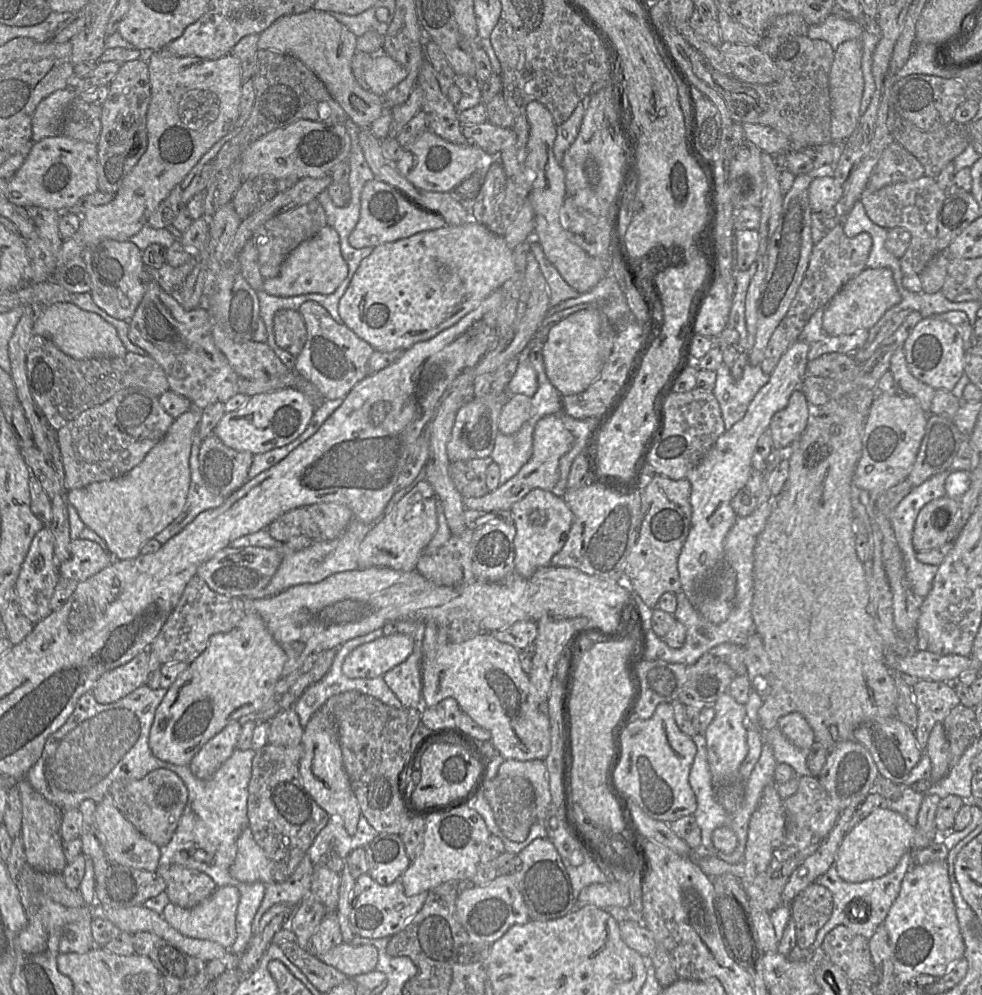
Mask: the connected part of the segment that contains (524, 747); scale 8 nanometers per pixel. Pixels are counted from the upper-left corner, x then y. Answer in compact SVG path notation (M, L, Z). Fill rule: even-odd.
M492 633L479 634L469 640L453 643L448 642L444 646L437 646L436 640L436 656L433 661L424 663L424 655L421 662L421 678L422 678L422 698L427 707L432 707L444 700L445 698L454 698L462 712L468 714L478 725L488 730L491 733L491 741L497 749L498 754L506 759L515 759L519 761L528 761L533 759L545 760L551 749L551 736L550 736L550 721L548 716L548 700L542 698L537 692L534 685L529 679L529 675L523 671L519 659L519 650L508 643L503 643L497 640Z

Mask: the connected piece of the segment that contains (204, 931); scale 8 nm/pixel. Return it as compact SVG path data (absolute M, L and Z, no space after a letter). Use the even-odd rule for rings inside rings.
M235 886L217 887L210 897L193 908L181 908L170 902L165 906L162 916L173 928L185 936L214 941L230 949L236 939L239 896L239 890Z

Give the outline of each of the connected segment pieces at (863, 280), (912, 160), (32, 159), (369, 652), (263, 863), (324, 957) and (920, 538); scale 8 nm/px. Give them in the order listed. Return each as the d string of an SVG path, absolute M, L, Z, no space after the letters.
M866 268L850 279L824 308L822 326L832 336L852 334L859 329L869 330L885 312L898 304L901 296L889 268Z
M893 141L880 156L866 189L877 191L890 184L916 180L924 174L921 162L901 144Z
M63 135L46 137L32 145L22 165L8 180L7 198L18 206L26 208L39 206L63 212L74 205L81 197L98 190L97 167L98 152L96 144Z
M383 635L353 649L345 658L342 672L348 678L376 678L404 662L413 651L411 636Z
M249 826L242 831L237 840L237 854L229 867L229 874L243 883L275 882L272 876L272 864L255 841Z
M342 943L316 957L348 978L353 978L375 970L378 950L373 945L354 946L351 943Z
M950 496L932 500L919 512L912 536L916 553L952 544L959 535L960 499Z

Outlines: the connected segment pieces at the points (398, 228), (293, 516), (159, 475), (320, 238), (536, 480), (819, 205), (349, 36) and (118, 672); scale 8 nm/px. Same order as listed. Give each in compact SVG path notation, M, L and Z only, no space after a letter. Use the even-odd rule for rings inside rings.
M377 179L366 182L360 198L360 218L349 235L350 245L355 249L377 247L384 243L408 238L419 232L437 230L447 225L441 215L430 214L410 205L402 197L404 194L406 193Z
M296 508L284 513L266 529L273 539L281 543L297 536L307 536L312 540L322 537L307 508Z
M191 408L174 420L162 440L129 472L66 492L67 503L75 507L84 525L103 539L116 560L137 557L141 547L182 512L190 485L193 433L199 422L200 416Z
M328 224L313 237L300 243L282 263L276 277L265 279L263 290L269 295L293 297L303 294L332 294L347 277L348 265L342 257L339 235Z
M560 413L550 414L539 419L533 432L533 452L526 464L519 472L506 481L504 484L488 491L482 497L464 498L463 503L466 509L476 510L510 510L511 506L523 499L531 490L540 488L553 491L559 480L559 460L567 453L574 443L574 436L566 429Z
M826 170L827 175L815 176L809 186L808 196L813 212L823 212L834 206L839 206L844 194L844 187L834 178L832 170Z
M314 8L306 12L282 16L259 34L260 50L274 50L291 55L306 65L325 85L330 95L360 129L371 128L385 110L382 96L364 90L352 73L352 58L357 37L330 13Z
M142 650L129 662L102 674L92 689L100 704L114 703L144 684L149 650Z

